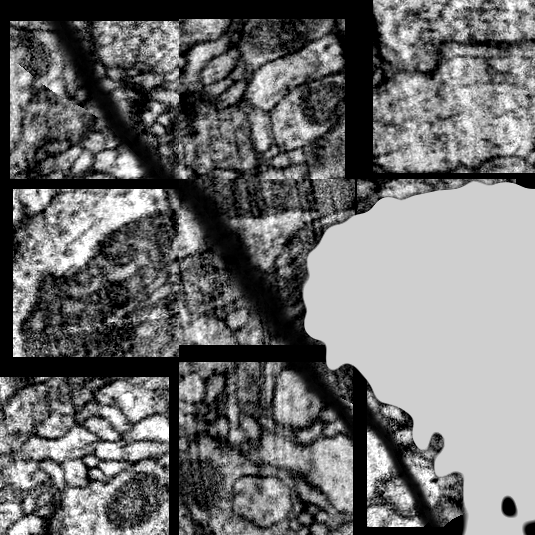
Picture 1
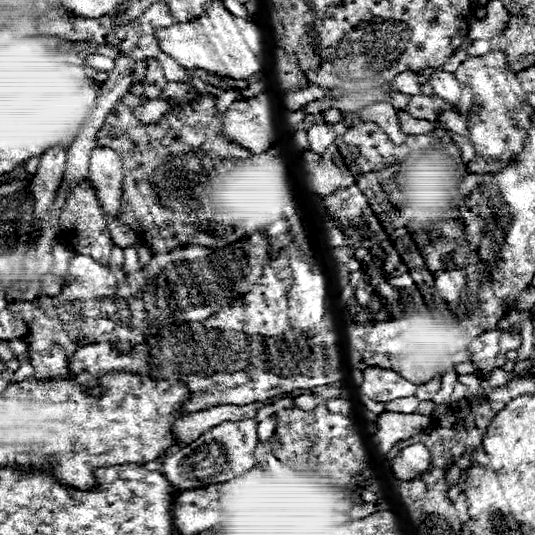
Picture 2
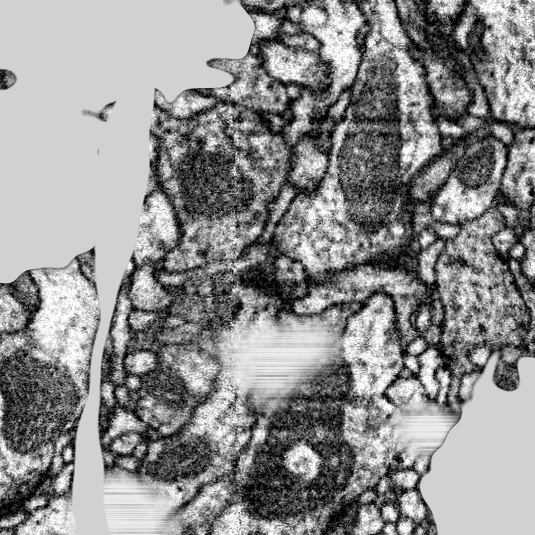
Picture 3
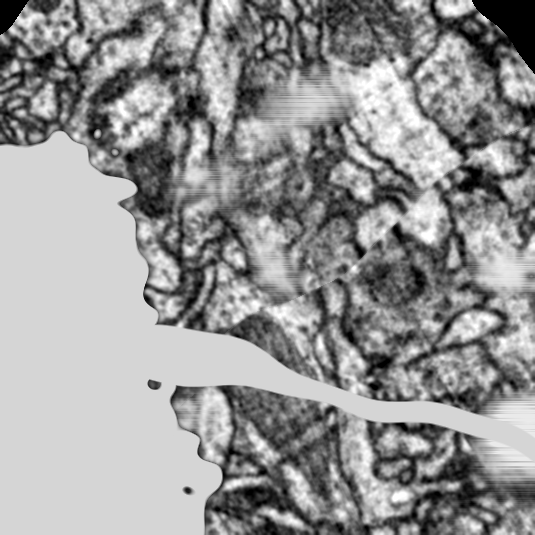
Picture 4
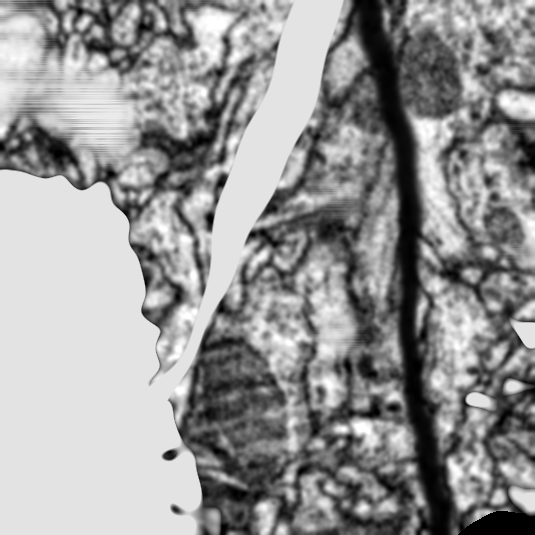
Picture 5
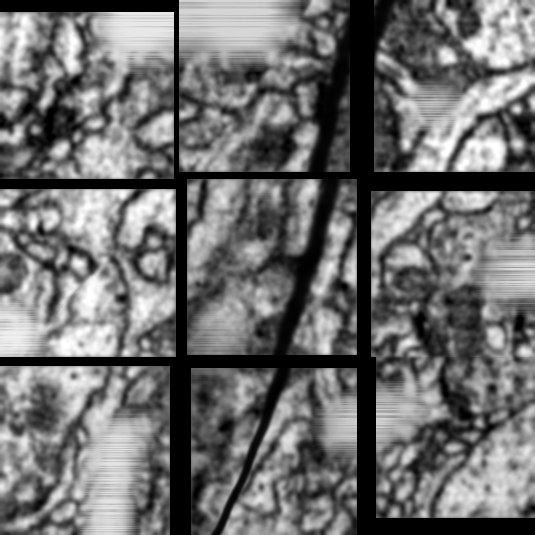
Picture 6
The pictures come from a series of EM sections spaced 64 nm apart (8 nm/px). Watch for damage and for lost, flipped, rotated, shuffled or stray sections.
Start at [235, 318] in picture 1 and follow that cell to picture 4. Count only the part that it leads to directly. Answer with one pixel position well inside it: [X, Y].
[399, 302]

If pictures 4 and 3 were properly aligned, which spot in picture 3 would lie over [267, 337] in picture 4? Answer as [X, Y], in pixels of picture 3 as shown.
[362, 201]

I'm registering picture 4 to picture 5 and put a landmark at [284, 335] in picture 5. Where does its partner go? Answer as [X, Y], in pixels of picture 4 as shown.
[293, 313]

